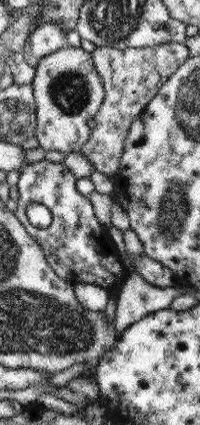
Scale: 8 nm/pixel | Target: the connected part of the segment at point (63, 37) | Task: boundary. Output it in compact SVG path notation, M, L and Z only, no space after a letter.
M56 22L38 23L33 27L33 33L30 35L28 52L30 52L30 58L32 60L28 60L27 63L32 68L36 68L36 64L44 56L49 56L56 52L56 50L68 47L67 33Z

